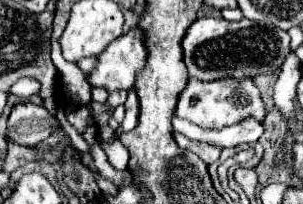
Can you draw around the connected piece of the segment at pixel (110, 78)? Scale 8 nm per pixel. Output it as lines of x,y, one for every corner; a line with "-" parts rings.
133,27
99,55
99,63
87,81
93,87
105,87
107,91
133,89
135,77
145,67
145,61
145,31
141,27

